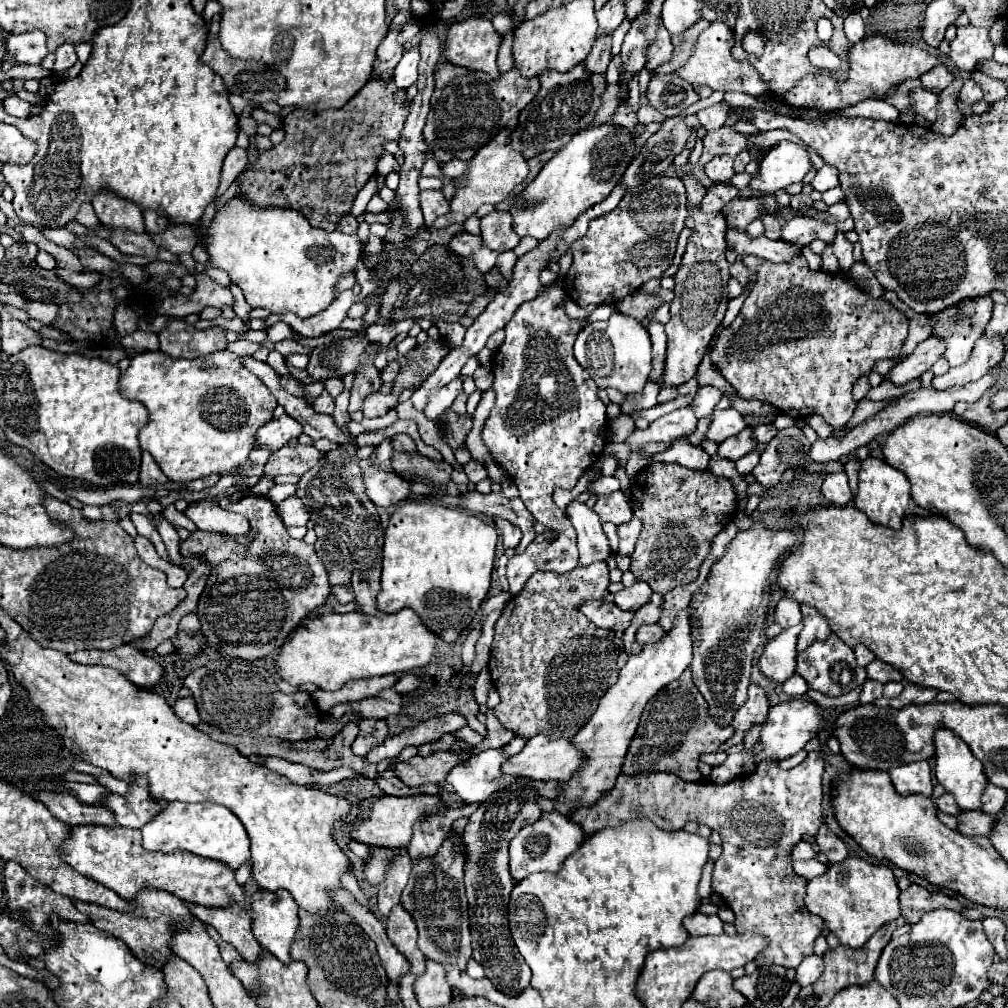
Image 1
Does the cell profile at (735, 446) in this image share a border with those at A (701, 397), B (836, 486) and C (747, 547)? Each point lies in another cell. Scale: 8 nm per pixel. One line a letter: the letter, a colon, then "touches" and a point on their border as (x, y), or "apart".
A: apart
B: apart
C: apart

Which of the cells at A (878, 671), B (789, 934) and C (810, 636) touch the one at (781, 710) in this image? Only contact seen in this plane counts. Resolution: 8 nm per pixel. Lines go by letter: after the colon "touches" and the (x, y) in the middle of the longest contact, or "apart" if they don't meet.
A: apart
B: touches (767, 760)
C: apart

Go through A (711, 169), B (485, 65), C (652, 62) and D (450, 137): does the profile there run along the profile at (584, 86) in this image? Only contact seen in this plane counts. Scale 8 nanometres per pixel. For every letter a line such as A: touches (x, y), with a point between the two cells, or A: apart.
A: apart
B: apart
C: apart
D: touches (527, 105)

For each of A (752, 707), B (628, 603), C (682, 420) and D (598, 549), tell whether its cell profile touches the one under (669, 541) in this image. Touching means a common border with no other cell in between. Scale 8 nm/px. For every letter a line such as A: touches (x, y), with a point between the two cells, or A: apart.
A: apart
B: touches (647, 584)
C: touches (640, 470)
D: apart

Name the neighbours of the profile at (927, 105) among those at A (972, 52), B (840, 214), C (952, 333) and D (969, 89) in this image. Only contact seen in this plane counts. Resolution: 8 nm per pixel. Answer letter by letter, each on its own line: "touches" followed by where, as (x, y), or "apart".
A: apart
B: apart
C: apart
D: apart

